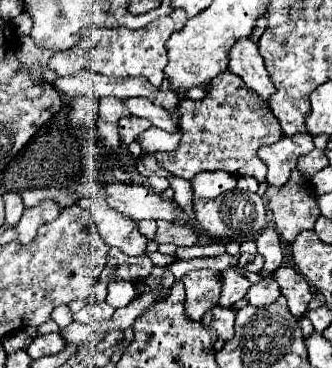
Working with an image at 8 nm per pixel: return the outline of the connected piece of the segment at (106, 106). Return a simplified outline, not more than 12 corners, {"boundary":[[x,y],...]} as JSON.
{"boundary":[[117,98],[99,100],[99,116],[105,122],[119,122],[131,116]]}

